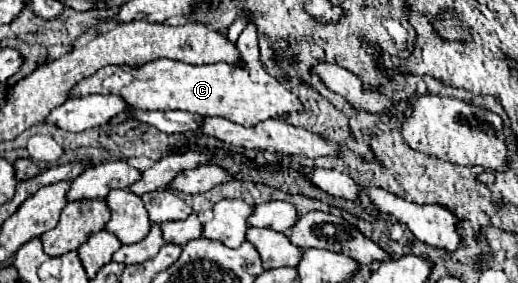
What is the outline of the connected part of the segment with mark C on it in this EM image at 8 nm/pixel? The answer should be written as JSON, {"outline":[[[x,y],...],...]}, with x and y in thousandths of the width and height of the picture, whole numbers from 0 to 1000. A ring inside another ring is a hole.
{"outline":[[[479,85],[456,170],[467,233],[417,219],[371,233],[340,212],[293,212],[274,233],[205,233],[185,261],[162,276],[135,318],[135,346],[162,346],[174,332],[228,332],[247,375],[270,389],[355,389],[386,410],[425,410],[467,445],[490,445],[514,417],[541,417],[564,389],[583,389],[583,360],[541,283],[525,276],[498,205],[498,113]]]}

